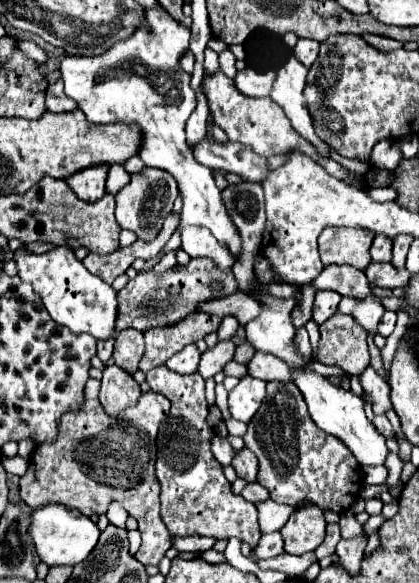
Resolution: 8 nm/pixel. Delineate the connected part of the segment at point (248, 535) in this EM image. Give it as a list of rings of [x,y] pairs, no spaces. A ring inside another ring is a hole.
[[[166,366],[146,374],[150,388],[172,402],[170,414],[158,430],[156,476],[162,486],[162,520],[174,536],[210,536],[238,538],[254,550],[262,532],[258,526],[256,506],[232,492],[232,484],[222,472],[222,464],[210,452],[212,430],[206,426],[208,404],[204,398],[204,378],[198,374],[182,376]]]

